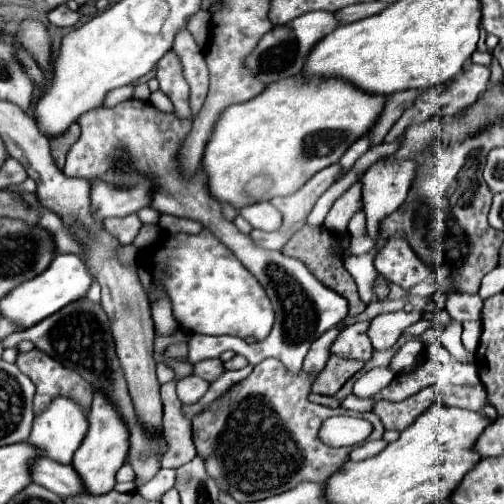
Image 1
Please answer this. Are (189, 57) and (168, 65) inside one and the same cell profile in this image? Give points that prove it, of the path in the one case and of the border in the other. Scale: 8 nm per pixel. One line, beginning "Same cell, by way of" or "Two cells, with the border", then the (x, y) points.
Two cells, with the border (172, 50), (180, 60), (184, 79), (186, 79), (189, 85), (189, 104), (196, 111)

